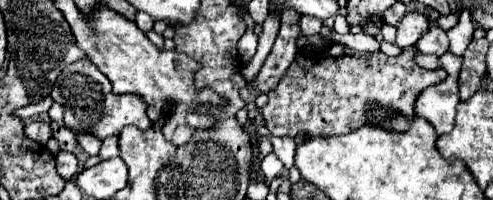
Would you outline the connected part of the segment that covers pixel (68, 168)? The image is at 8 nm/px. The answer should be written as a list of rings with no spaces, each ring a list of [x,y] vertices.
[[[59,152],[57,154],[57,174],[63,180],[71,180],[77,174],[77,158],[69,152]]]

